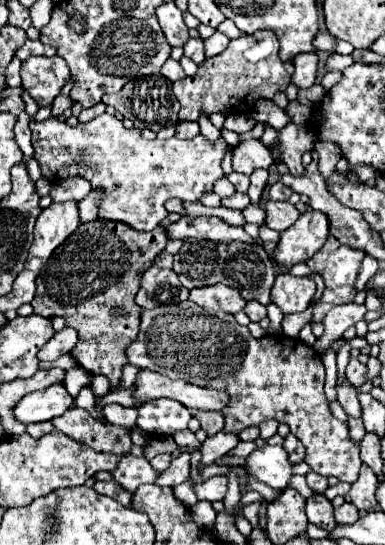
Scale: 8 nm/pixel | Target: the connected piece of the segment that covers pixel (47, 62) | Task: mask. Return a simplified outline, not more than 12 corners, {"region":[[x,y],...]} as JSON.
{"region":[[31,57],[21,67],[23,89],[47,107],[69,81],[67,63]]}

